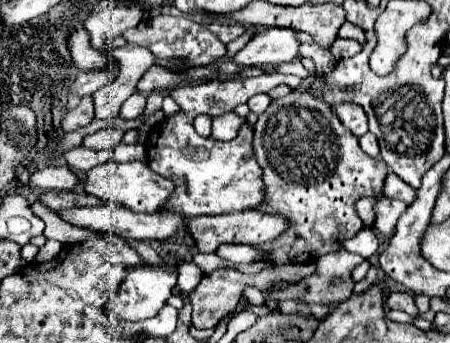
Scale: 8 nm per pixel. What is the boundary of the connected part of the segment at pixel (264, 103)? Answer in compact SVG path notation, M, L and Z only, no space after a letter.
M256 94L248 100L247 104L250 106L250 112L262 114L270 106L270 96L268 94Z

